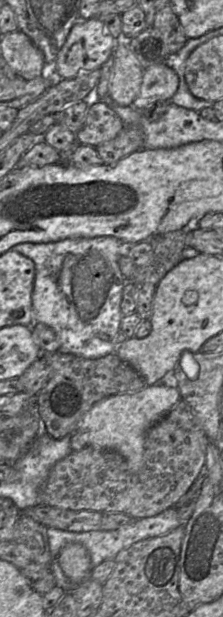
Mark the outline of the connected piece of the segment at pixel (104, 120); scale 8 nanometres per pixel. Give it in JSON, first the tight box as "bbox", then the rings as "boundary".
{"bbox":[76,103,124,147],"boundary":[[[90,103],[84,126],[76,132],[78,144],[96,147],[114,139],[122,130],[124,123],[107,104]]]}

